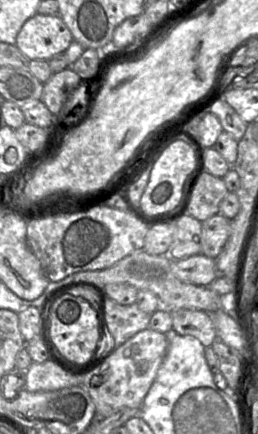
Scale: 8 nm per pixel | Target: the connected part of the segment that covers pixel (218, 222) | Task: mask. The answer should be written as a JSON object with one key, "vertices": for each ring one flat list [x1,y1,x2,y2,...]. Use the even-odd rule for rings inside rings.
{"vertices":[[216,214,202,222,201,254,216,259,230,235,230,220]]}

